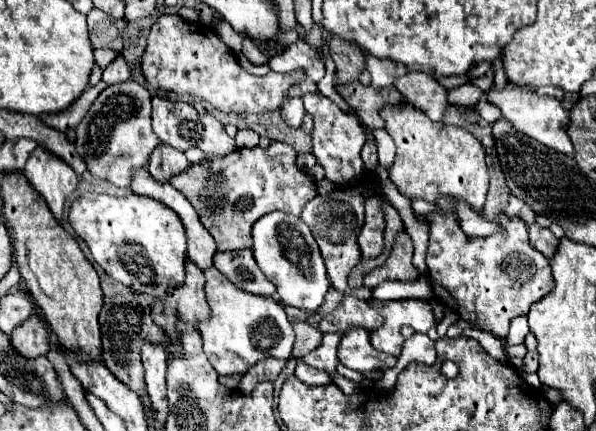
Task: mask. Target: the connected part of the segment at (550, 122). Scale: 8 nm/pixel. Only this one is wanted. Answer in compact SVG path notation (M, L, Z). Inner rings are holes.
M507 84L505 88L497 90L491 88L487 92L487 102L495 104L497 108L501 108L503 116L525 136L535 138L537 142L545 144L547 148L565 152L567 156L573 156L573 144L567 136L567 124L569 124L569 114L565 112L565 108L561 106L561 102L557 98L549 98L549 96L539 96L535 90L529 90L525 86L511 86Z

